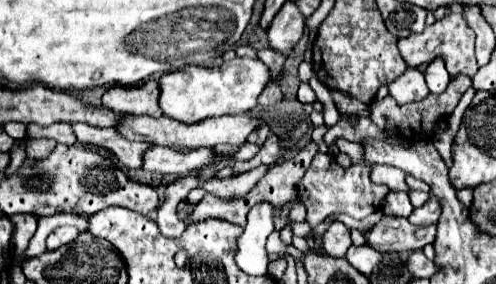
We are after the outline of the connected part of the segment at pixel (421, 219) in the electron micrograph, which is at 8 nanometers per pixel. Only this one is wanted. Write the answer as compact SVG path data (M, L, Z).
M431 197L425 205L421 205L419 209L415 209L411 215L409 215L409 221L411 223L417 223L417 225L433 225L441 215L441 205L439 205L439 199L437 197Z

